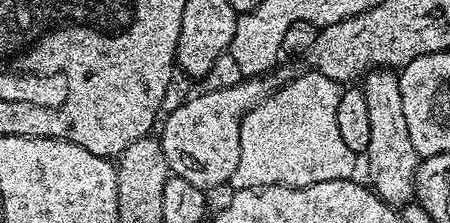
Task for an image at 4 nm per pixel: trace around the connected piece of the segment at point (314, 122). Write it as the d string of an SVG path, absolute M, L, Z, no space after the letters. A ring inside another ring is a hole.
M308 70L245 114L238 166L234 166L231 187L253 188L277 184L305 188L318 182L353 179L357 175L355 172L358 156L350 150L350 146L340 144L340 152L324 152L328 148L324 128L333 127L336 110L337 93L332 92L332 88L334 82L330 78L326 78L321 72ZM268 120L272 123L268 128L268 148L272 152L264 152L264 127Z

